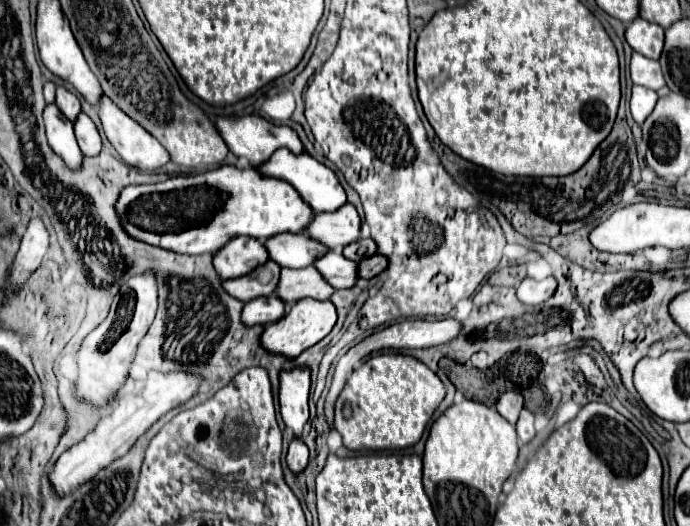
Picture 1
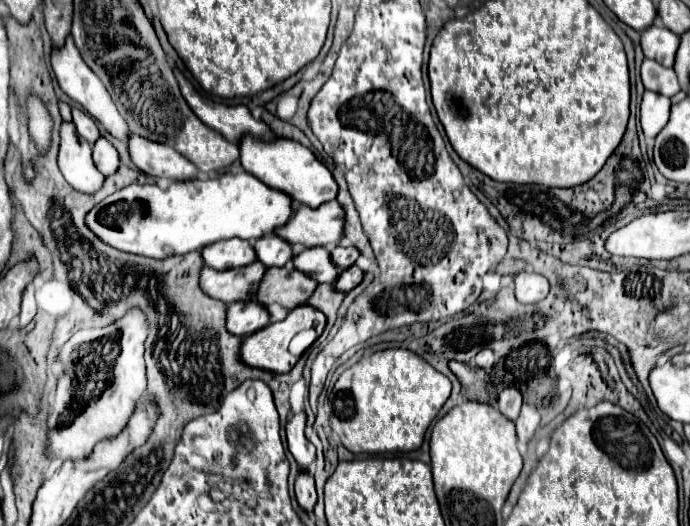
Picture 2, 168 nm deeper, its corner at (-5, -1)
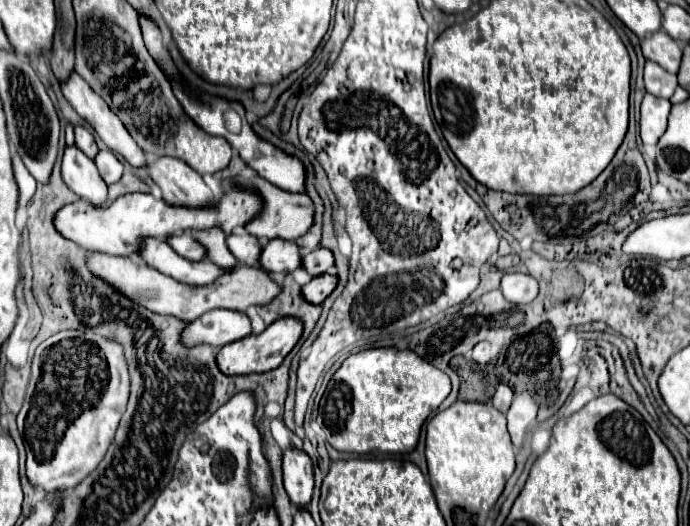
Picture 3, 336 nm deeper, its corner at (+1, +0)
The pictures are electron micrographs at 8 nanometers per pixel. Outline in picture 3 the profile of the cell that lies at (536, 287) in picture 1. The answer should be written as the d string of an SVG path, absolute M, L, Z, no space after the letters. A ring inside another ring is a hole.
M507 273L501 279L501 293L505 295L507 301L521 305L531 303L537 297L539 287L537 281L527 273Z

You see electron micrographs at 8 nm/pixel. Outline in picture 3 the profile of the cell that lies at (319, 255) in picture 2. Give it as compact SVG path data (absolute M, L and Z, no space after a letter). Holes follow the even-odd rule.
M271 239L263 249L259 257L259 265L263 271L271 275L287 275L301 267L301 255L299 247L295 243L289 243L285 239Z

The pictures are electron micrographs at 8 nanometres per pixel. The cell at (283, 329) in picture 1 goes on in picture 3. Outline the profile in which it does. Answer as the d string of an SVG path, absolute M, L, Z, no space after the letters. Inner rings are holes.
M291 317L279 319L273 325L269 325L261 335L249 335L245 339L239 339L237 343L221 347L219 353L217 353L217 367L225 375L245 375L245 373L265 373L265 371L271 371L271 369L281 365L283 357L299 341L301 331L303 331L301 321L291 319Z

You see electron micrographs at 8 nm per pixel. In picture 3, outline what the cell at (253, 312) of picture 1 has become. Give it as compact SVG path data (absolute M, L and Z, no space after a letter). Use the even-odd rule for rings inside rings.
M213 309L199 319L187 323L181 333L183 347L197 347L197 345L211 345L221 349L227 343L239 341L251 333L251 321L245 313L239 311L223 311Z

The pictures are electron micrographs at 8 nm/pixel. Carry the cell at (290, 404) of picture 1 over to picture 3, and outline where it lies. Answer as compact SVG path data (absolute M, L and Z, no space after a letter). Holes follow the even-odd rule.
M289 449L283 457L283 481L295 509L309 509L313 495L313 463L307 453Z

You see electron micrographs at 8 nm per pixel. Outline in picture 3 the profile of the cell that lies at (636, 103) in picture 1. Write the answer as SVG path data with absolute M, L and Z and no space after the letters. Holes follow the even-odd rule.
M645 95L641 103L641 139L645 145L655 145L659 137L667 129L667 117L669 117L671 103L667 99Z

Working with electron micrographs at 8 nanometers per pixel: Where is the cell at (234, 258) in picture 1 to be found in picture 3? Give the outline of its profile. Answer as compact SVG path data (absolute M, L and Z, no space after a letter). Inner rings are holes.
M181 233L181 235L173 235L173 239L165 239L175 253L179 253L181 257L189 259L189 261L203 261L205 259L205 247L201 243L197 243L189 233Z

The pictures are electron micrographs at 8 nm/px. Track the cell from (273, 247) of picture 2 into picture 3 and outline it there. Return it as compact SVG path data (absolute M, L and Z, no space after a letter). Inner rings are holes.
M237 229L231 235L227 235L227 247L241 263L259 265L261 243L253 235L249 235L245 229Z

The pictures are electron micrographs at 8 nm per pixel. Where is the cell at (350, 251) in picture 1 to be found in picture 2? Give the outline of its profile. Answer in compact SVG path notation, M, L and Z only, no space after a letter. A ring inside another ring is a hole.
M337 246L337 248L331 252L333 262L335 262L341 270L345 270L345 268L353 266L353 264L355 264L355 260L357 260L359 256L361 256L361 252L359 252L355 246L347 246L347 248Z

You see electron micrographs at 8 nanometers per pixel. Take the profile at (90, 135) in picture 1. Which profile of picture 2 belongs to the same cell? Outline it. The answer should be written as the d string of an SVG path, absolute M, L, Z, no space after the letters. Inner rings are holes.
M103 136L93 144L93 162L95 162L95 166L99 168L99 172L105 174L105 176L113 174L113 172L119 168L117 150L115 150L113 144L111 144L107 138L103 138Z

